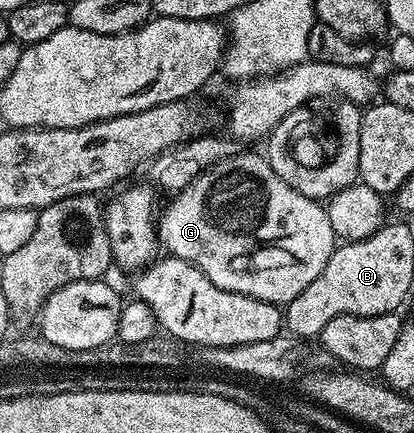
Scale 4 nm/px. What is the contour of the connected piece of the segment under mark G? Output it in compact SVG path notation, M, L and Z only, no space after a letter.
M240 151L234 153L231 157L226 157L224 161L219 161L215 165L211 165L208 169L192 177L179 192L172 196L171 202L167 205L167 210L162 210L161 216L157 221L157 241L160 246L167 248L166 252L173 257L180 257L181 260L187 261L208 277L217 287L221 287L225 291L233 291L241 295L249 295L253 299L261 299L268 301L271 305L280 307L286 306L287 302L294 299L301 293L321 273L325 267L325 263L331 258L331 253L337 248L337 238L333 227L327 218L327 212L324 206L320 204L316 198L301 195L301 191L297 191L293 187L289 187L289 183L285 183L285 179L281 179L273 171L273 167L267 162L266 156L255 153L246 153Z

